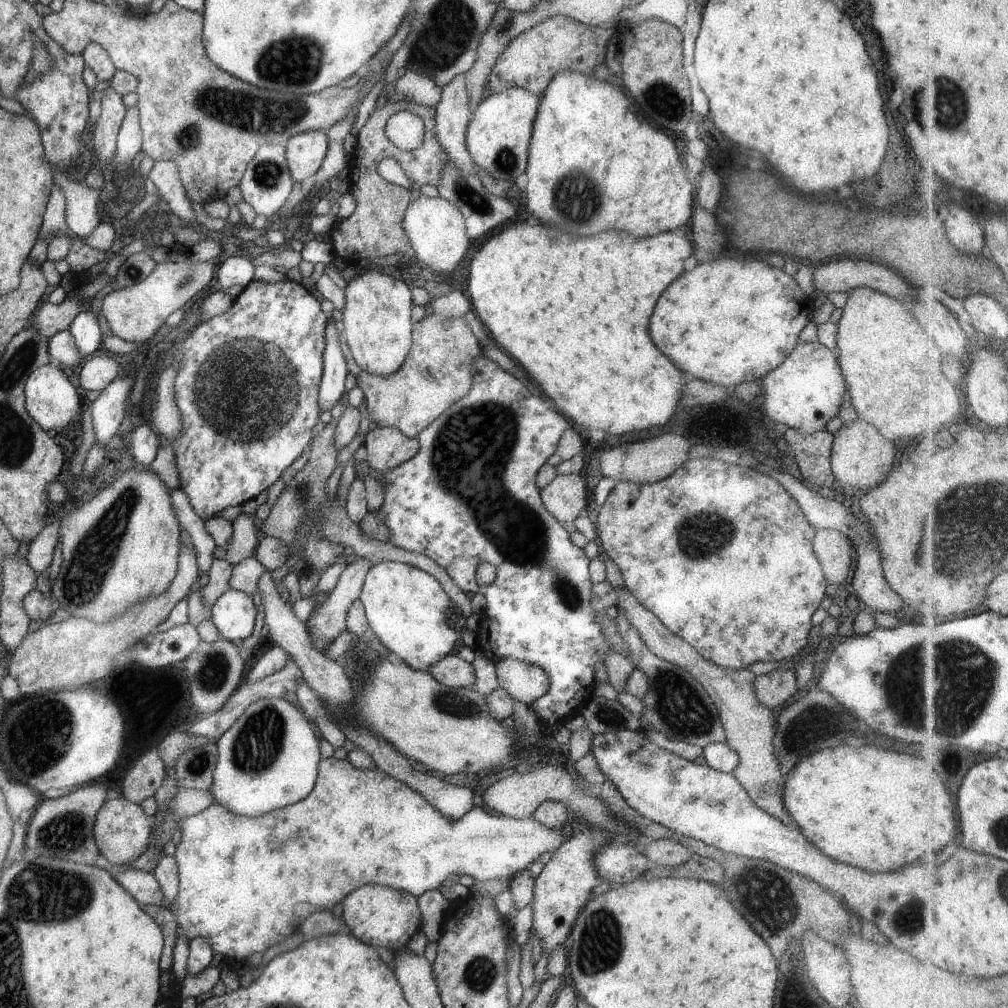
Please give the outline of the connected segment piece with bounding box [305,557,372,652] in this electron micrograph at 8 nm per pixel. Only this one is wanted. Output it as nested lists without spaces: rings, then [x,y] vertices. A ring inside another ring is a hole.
[[[354,557],[354,562],[351,561],[340,573],[334,588],[327,594],[327,600],[323,600],[321,604],[316,604],[311,610],[305,622],[309,640],[312,640],[313,650],[322,652],[323,648],[327,649],[341,632],[347,631],[345,615],[349,610],[349,605],[359,598],[365,573],[371,565],[369,560],[365,560],[365,558]]]

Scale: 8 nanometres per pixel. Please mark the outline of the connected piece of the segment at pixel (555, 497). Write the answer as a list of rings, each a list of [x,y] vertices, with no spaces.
[[[559,474],[539,491],[545,510],[566,526],[584,513],[585,479],[578,474]]]

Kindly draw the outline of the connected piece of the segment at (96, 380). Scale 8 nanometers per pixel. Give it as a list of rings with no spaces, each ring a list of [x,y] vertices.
[[[104,352],[83,364],[79,370],[78,383],[83,390],[100,392],[113,378],[121,374],[123,374],[121,364],[112,356],[106,356]]]

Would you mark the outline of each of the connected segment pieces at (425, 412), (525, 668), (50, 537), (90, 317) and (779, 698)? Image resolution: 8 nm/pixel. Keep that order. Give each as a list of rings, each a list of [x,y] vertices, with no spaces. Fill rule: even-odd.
[[[425,315],[412,324],[410,335],[409,352],[393,374],[383,378],[360,370],[355,380],[366,399],[370,422],[379,427],[395,427],[407,438],[416,437],[445,408],[469,392],[473,358],[483,357],[482,346],[469,330],[464,316]]]
[[[505,657],[494,663],[494,669],[497,686],[507,692],[513,701],[530,705],[547,692],[547,672],[535,664]]]
[[[53,509],[50,512],[53,520],[49,524],[45,524],[33,542],[29,542],[27,545],[27,564],[38,574],[46,572],[51,563],[53,548],[58,541],[59,518],[57,518],[56,510]]]
[[[89,308],[79,311],[73,322],[69,324],[68,330],[71,332],[71,336],[73,336],[77,354],[81,358],[100,348],[104,335],[99,329],[97,316],[94,316]]]
[[[778,668],[765,675],[754,678],[755,698],[765,708],[779,706],[796,691],[796,677],[793,672]]]

